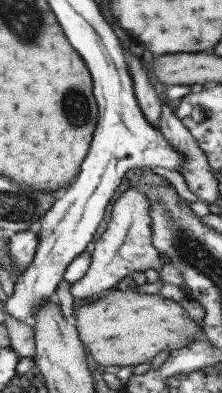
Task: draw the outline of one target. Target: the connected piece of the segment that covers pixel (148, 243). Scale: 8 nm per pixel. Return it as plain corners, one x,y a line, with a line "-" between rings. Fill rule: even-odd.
135,188
128,189
124,195
116,199
112,207
112,219
106,225
105,233
91,246
92,262
86,275
70,287
76,303
89,302
105,289
122,287
134,271
156,269
160,272
163,263
157,250
152,246
151,232
149,204
145,196

